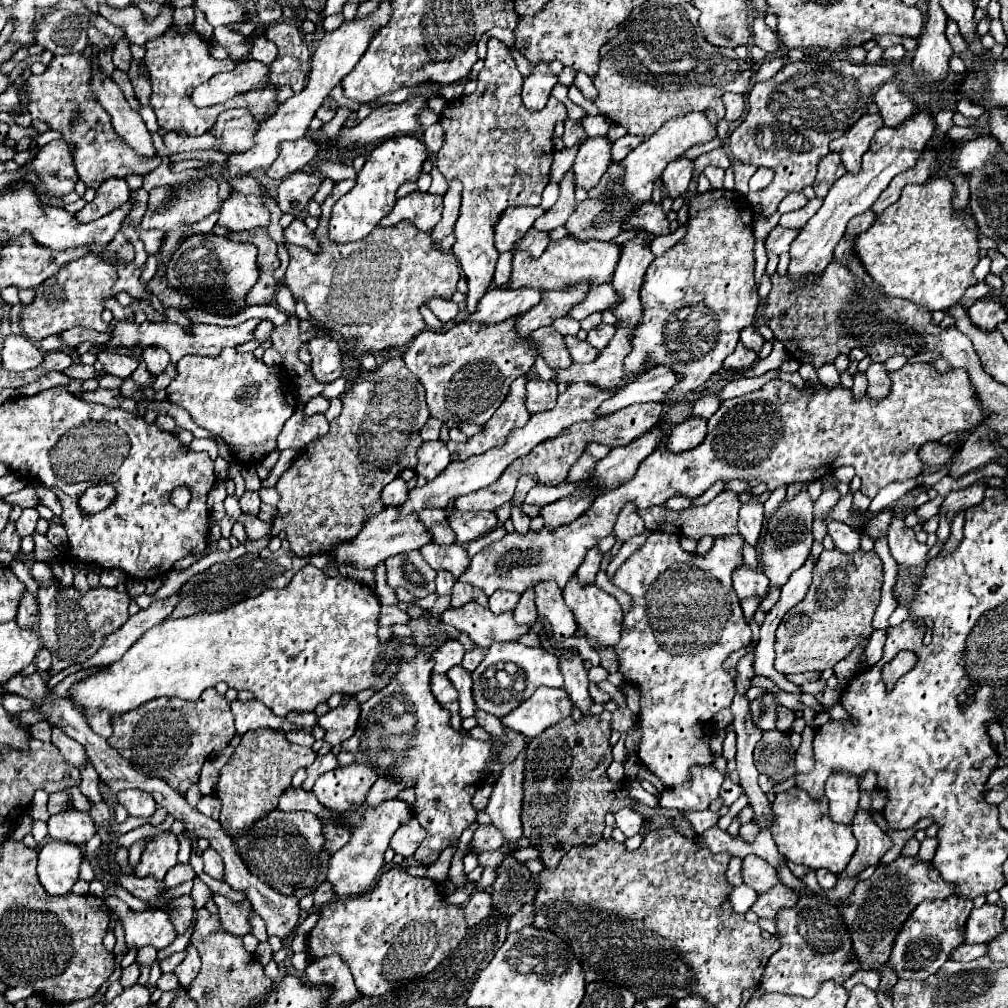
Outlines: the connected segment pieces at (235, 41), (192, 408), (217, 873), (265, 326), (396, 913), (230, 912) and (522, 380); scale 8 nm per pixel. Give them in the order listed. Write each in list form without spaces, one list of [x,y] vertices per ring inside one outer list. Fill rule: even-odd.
[[[227,26],[215,28],[213,40],[219,42],[221,46],[225,46],[225,50],[229,52],[229,58],[235,60],[237,64],[247,62],[247,56],[249,56],[249,52],[251,52],[251,48],[253,48],[253,40],[249,40],[247,36],[239,34],[239,32],[233,32],[233,30],[227,28]]]
[[[233,348],[221,350],[219,356],[183,356],[177,362],[177,376],[167,388],[167,398],[177,406],[183,406],[199,426],[219,434],[239,462],[257,464],[277,448],[279,430],[295,410],[293,384],[289,378],[283,378],[279,370],[281,368],[267,366],[263,360],[257,360],[251,352],[239,354]]]
[[[207,848],[201,858],[205,862],[205,872],[209,876],[213,876],[215,880],[223,880],[223,860],[217,854],[217,850],[215,848]]]
[[[261,320],[261,324],[257,324],[253,336],[255,336],[255,340],[259,340],[259,342],[263,342],[263,340],[271,340],[273,330],[275,330],[275,326],[273,326],[271,320]]]
[[[391,868],[381,874],[379,882],[365,894],[339,898],[319,908],[319,920],[307,938],[307,952],[313,960],[339,954],[355,978],[355,986],[361,996],[381,996],[403,982],[423,978],[433,972],[447,956],[451,956],[463,936],[467,934],[467,924],[461,906],[447,906],[443,896],[437,896],[439,886],[429,878],[419,878],[407,874],[403,868]]]
[[[213,894],[213,902],[219,908],[219,916],[221,916],[221,924],[227,932],[237,934],[237,936],[245,936],[251,928],[249,928],[249,912],[251,912],[251,902],[243,900],[243,902],[231,902],[229,898],[221,896],[221,894]]]
[[[519,376],[515,382],[511,382],[507,398],[491,416],[491,420],[481,426],[479,434],[471,436],[464,444],[448,441],[446,446],[453,460],[463,460],[475,454],[483,454],[489,448],[501,446],[513,430],[523,428],[527,424],[527,418],[531,418],[531,412],[525,406],[525,384],[527,384],[525,376]]]

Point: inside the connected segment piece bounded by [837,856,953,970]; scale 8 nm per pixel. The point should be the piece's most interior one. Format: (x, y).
(880, 905)

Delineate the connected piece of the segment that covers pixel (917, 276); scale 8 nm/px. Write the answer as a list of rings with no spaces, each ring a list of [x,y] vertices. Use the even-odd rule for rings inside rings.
[[[933,178],[931,182],[919,186],[905,186],[901,198],[895,204],[891,204],[867,232],[857,236],[855,256],[861,260],[865,272],[879,286],[883,286],[887,296],[907,298],[915,304],[929,308],[929,312],[935,312],[951,308],[963,296],[965,288],[977,282],[973,276],[973,268],[979,262],[977,224],[975,220],[969,220],[965,224],[959,218],[953,218],[951,196],[953,196],[953,184],[947,178]]]

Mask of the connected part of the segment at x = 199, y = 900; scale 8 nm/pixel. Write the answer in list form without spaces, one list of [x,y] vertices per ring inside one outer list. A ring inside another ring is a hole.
[[[196,876],[193,880],[194,887],[191,891],[195,902],[195,910],[198,910],[206,904],[206,902],[212,897],[210,889]]]

